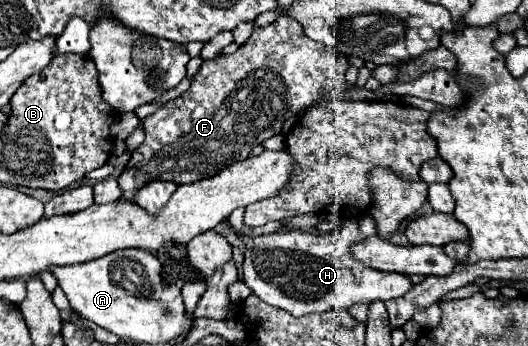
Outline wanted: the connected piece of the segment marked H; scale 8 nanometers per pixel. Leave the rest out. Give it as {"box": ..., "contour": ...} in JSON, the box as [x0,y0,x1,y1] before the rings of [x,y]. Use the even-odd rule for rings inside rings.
{"box":[235,220,413,316],"contour":[[[347,220],[335,234],[327,236],[313,236],[301,230],[285,230],[261,236],[249,236],[243,232],[235,234],[241,236],[245,244],[245,284],[263,302],[281,308],[293,316],[323,312],[335,306],[349,308],[355,302],[385,302],[391,298],[405,296],[413,288],[409,276],[377,272],[373,268],[369,270],[369,266],[355,262],[349,256],[349,248],[361,242],[361,238],[365,238],[359,232],[359,224],[355,220]]]}

